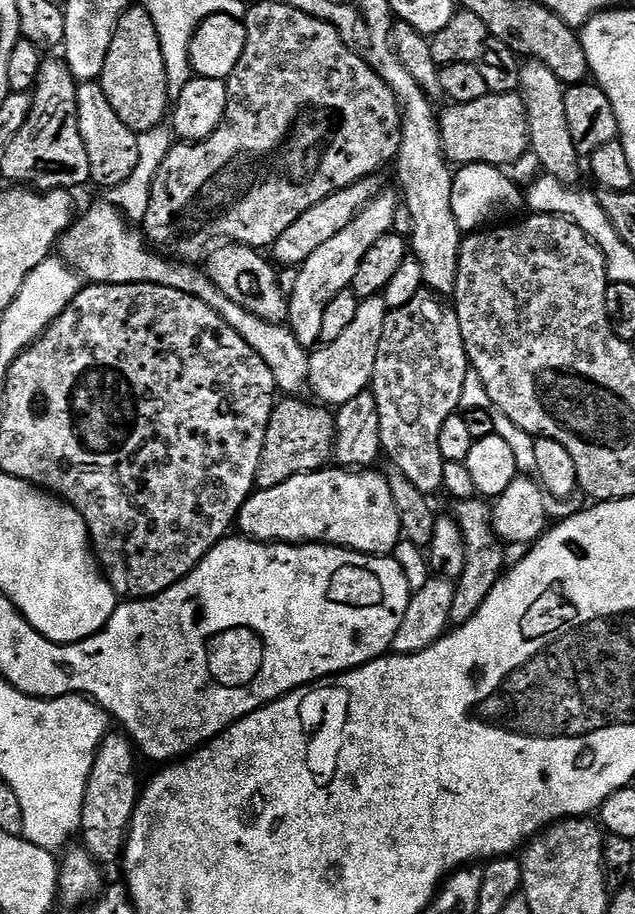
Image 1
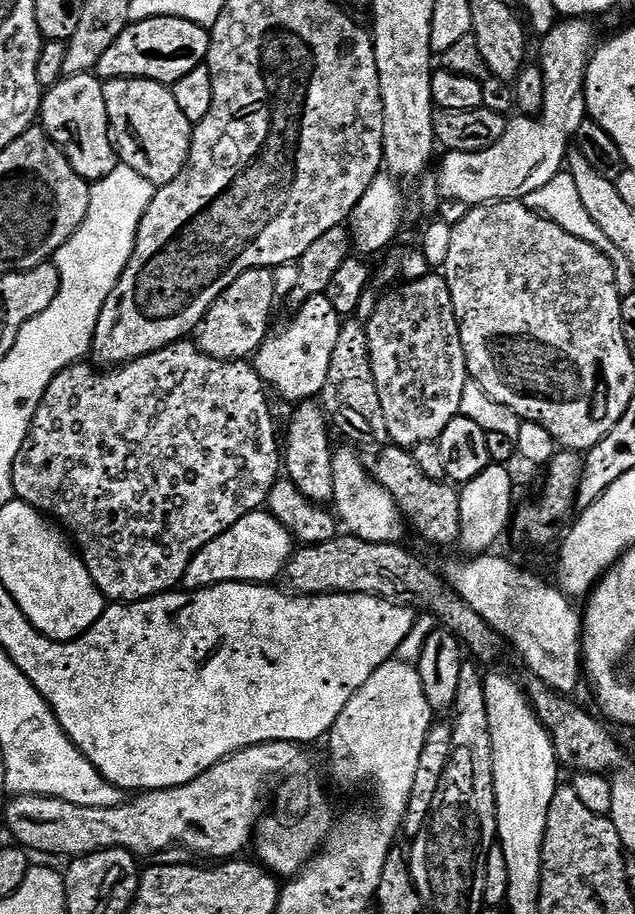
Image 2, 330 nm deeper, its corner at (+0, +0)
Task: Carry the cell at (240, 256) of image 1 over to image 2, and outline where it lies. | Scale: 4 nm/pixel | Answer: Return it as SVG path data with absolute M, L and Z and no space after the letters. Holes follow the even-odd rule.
M300 402L293 408L296 409L293 410L292 417L288 420L288 437L283 437L282 440L283 471L286 473L287 479L292 480L294 486L298 486L298 490L302 490L302 494L306 494L306 498L310 498L316 504L331 505L334 498L334 476L332 474L334 443L332 444L333 433L330 431L330 421L319 403Z

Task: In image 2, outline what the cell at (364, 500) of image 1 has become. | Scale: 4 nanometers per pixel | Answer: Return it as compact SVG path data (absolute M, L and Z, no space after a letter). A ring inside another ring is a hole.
M257 510L246 514L230 530L226 530L218 538L214 538L202 550L198 550L196 557L190 562L190 566L184 572L183 587L188 590L208 588L212 584L225 584L235 580L243 580L246 584L268 584L275 576L279 577L289 560L292 559L294 541L288 528L276 516L272 516L266 510Z

